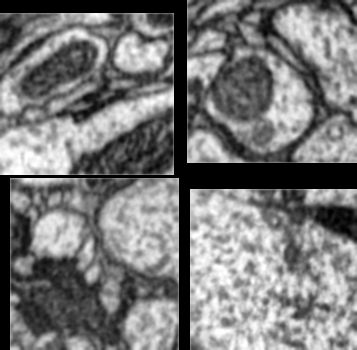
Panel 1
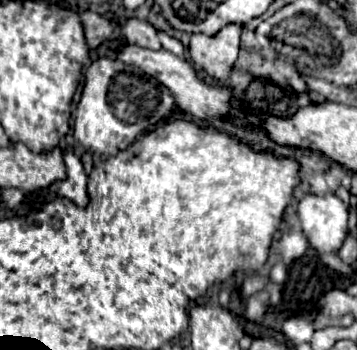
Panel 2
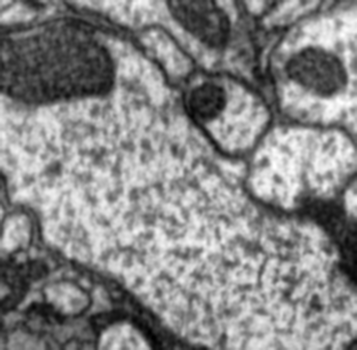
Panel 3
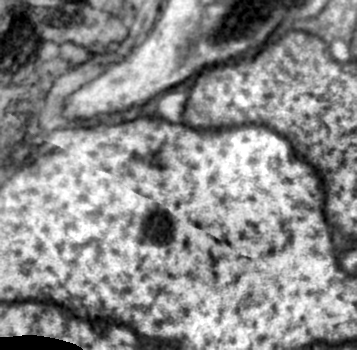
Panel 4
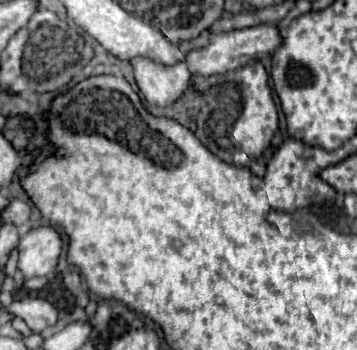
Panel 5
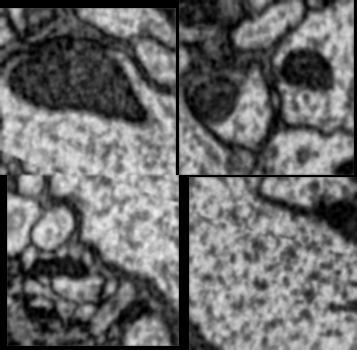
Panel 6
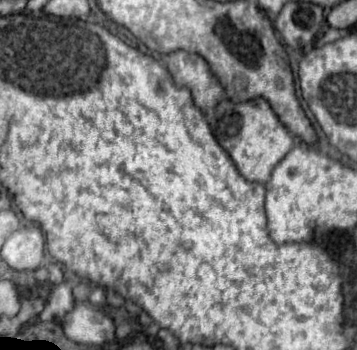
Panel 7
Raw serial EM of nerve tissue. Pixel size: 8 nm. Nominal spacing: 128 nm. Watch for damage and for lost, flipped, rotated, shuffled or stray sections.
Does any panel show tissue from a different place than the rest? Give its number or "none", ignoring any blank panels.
4

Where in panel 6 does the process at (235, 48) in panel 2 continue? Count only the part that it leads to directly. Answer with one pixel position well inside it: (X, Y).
(167, 68)

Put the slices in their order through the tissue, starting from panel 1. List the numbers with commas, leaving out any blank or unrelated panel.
1, 2, 5, 6, 3, 7

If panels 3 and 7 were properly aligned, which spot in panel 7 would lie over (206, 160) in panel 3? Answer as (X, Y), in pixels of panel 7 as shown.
(228, 181)

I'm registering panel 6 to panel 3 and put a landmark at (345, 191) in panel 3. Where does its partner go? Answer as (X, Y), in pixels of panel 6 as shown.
(356, 201)

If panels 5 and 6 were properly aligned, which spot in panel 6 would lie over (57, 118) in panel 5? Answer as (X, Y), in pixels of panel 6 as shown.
(47, 91)

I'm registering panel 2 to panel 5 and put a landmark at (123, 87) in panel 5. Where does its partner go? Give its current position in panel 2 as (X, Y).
(243, 70)

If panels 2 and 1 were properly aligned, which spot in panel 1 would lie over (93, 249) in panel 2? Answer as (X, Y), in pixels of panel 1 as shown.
(276, 277)

